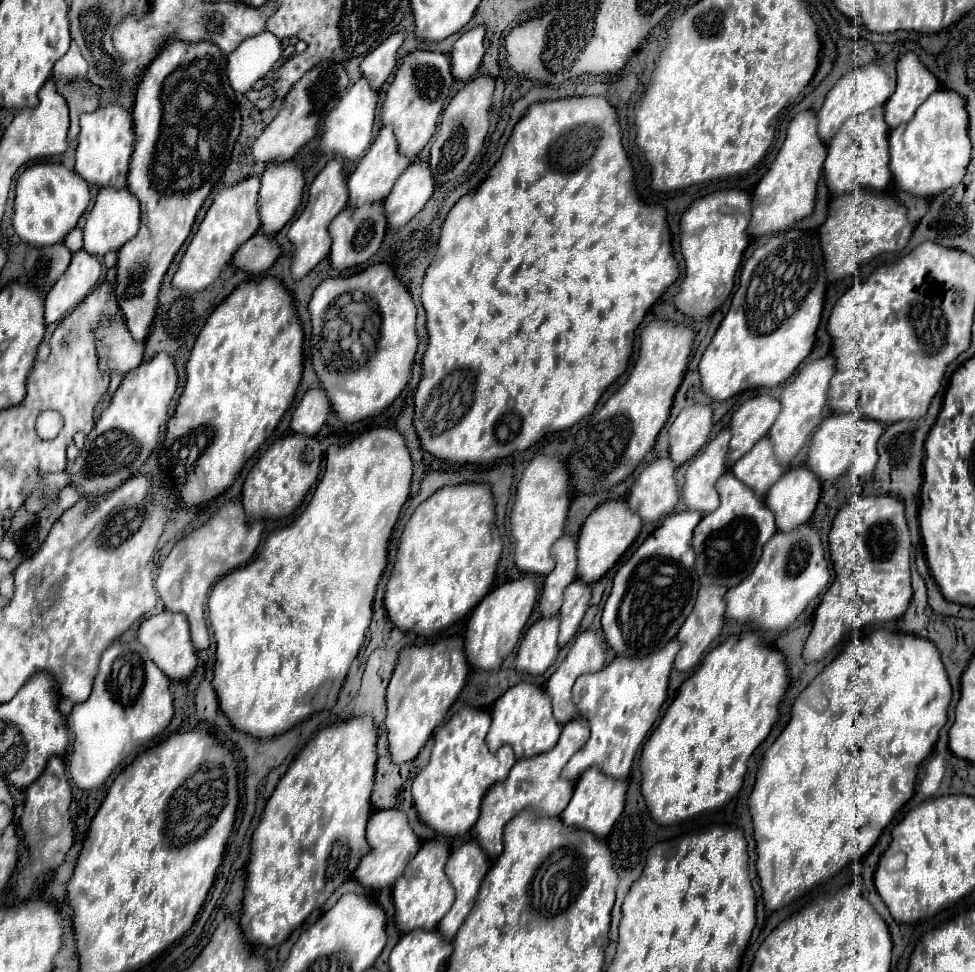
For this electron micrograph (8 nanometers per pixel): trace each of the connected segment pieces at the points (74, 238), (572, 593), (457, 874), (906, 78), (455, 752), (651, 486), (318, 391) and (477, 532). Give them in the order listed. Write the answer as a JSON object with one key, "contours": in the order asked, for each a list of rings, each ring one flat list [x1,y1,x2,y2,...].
{"contours":[[[74,228,74,230,66,236,64,244,68,246,70,252,78,252,78,250,82,248,82,230,80,230,80,228]],[[574,580,566,592,564,592,564,604,560,608,560,636,558,636,558,644,564,646,568,644,574,634,578,632,578,624,584,618,584,612,588,610,590,604,590,584,582,584,580,580]],[[474,840,462,844,460,848,456,848,456,850,452,852,452,856,450,856,450,860,448,860,448,864,446,864,446,872,448,872,448,878,450,878,450,882,452,882,452,886,454,886,456,898,454,898,454,904,452,904,450,912,448,912,448,914,440,920,440,924,438,924,438,932,440,932,444,938,452,940,452,938,456,936,456,932,460,930,460,926,464,924,466,916,470,914,470,910,472,910,474,904,476,904,480,886,482,886,484,876,486,876,488,870,490,870,488,856,486,856,486,852,484,852]],[[904,52,896,64,898,84,886,102,886,122,890,130,912,120,918,106,938,90,936,76,926,70,914,52]],[[464,706,434,734,434,746,428,764,412,782,412,798,418,818,444,836,462,836,478,820,480,802,486,790,504,780,516,762,510,746,490,752,486,734,490,728,490,712]],[[660,456,636,478,628,496,628,506,632,512,640,514,644,522,656,522,674,512,678,504,676,468,670,456]],[[310,388,304,394,298,408,294,410,290,428,296,434,316,436,318,430,324,426,328,412,330,412,330,402,324,388]],[[456,484,440,488,414,510,404,526,384,596,396,628,434,634,468,616,490,592,502,552,494,508,488,484]]]}

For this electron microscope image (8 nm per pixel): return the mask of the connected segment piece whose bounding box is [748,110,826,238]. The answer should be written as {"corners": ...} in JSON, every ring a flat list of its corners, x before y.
{"corners":[[806,110,796,114,788,124,786,140,776,160,772,162,770,170,764,174,764,178,758,182,754,190,754,206,748,226,748,234,752,238,782,232,790,224,812,214,824,160,826,160,826,144,820,140,816,132,816,112]]}

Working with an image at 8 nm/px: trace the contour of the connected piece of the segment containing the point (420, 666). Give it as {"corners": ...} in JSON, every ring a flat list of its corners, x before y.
{"corners":[[456,636,440,640,436,644,406,646,398,656,396,670,386,690,386,730,392,760,402,764,424,748,434,728,444,720,446,712,458,698,466,684,470,668,464,654,464,642]]}

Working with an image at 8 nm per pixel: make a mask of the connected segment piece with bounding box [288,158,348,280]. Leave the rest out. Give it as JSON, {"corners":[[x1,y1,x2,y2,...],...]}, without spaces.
{"corners":[[332,158,324,170,316,176,316,180,312,182,310,190,308,190,308,204,304,208,304,212,298,216,298,220,292,222,290,230,288,230,288,238,294,244,294,262,292,262,292,276,294,280,304,278,322,258,328,256,330,252,330,234,328,234,328,226,332,222,332,218,346,206,348,202,348,188,346,188,346,174,342,168,342,162,338,158]]}

